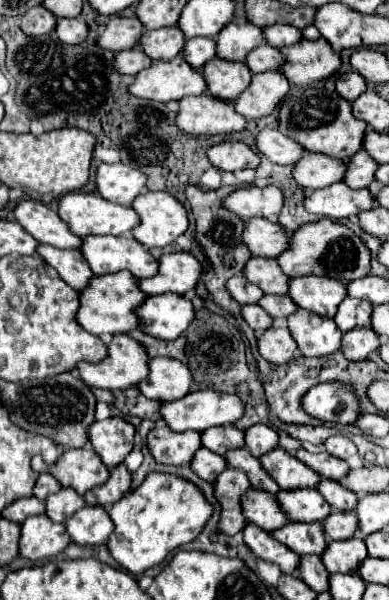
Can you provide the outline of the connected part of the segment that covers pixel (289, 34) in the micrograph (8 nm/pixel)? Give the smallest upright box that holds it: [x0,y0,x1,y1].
[262,23,302,49]

